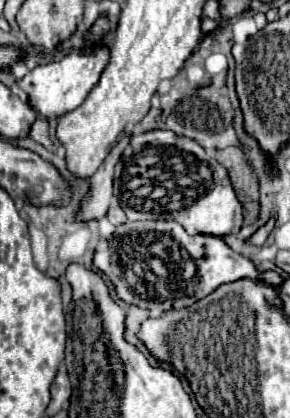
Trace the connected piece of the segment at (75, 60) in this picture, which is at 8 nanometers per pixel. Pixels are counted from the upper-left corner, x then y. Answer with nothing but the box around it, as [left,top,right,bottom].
[16,45,110,117]

